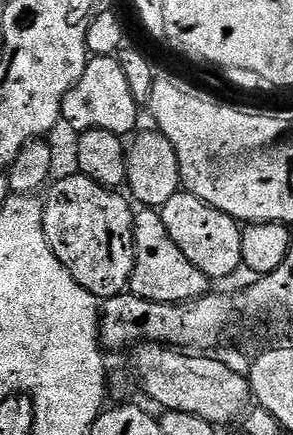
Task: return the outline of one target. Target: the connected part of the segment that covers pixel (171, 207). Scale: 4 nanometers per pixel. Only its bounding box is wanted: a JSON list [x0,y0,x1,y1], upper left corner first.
[161,189,243,280]

